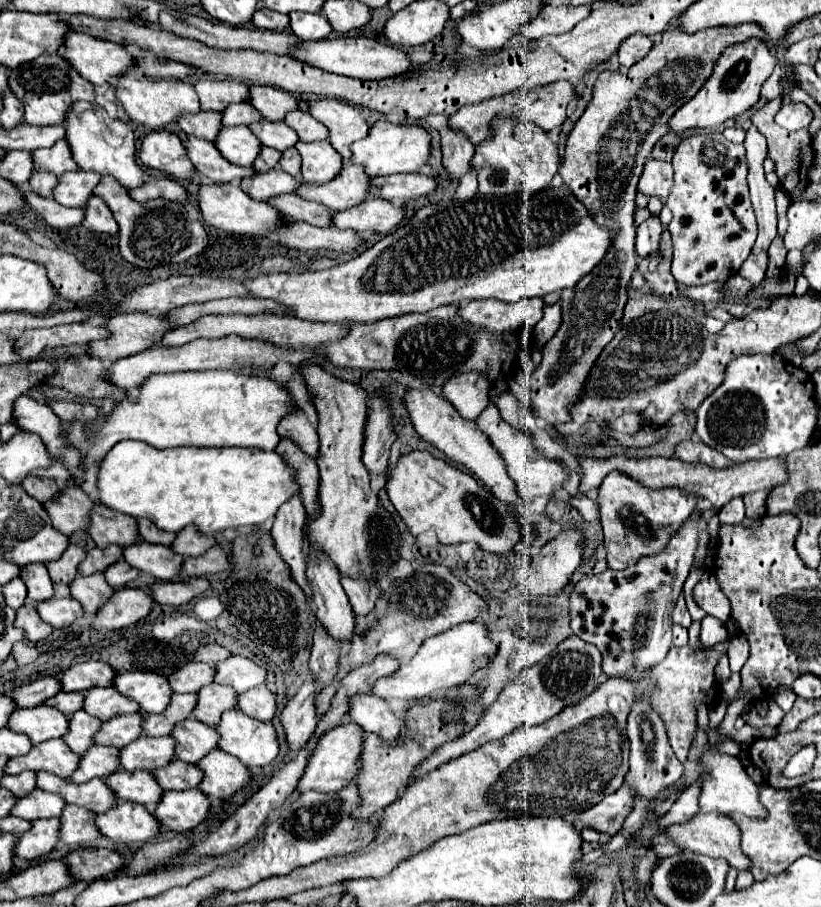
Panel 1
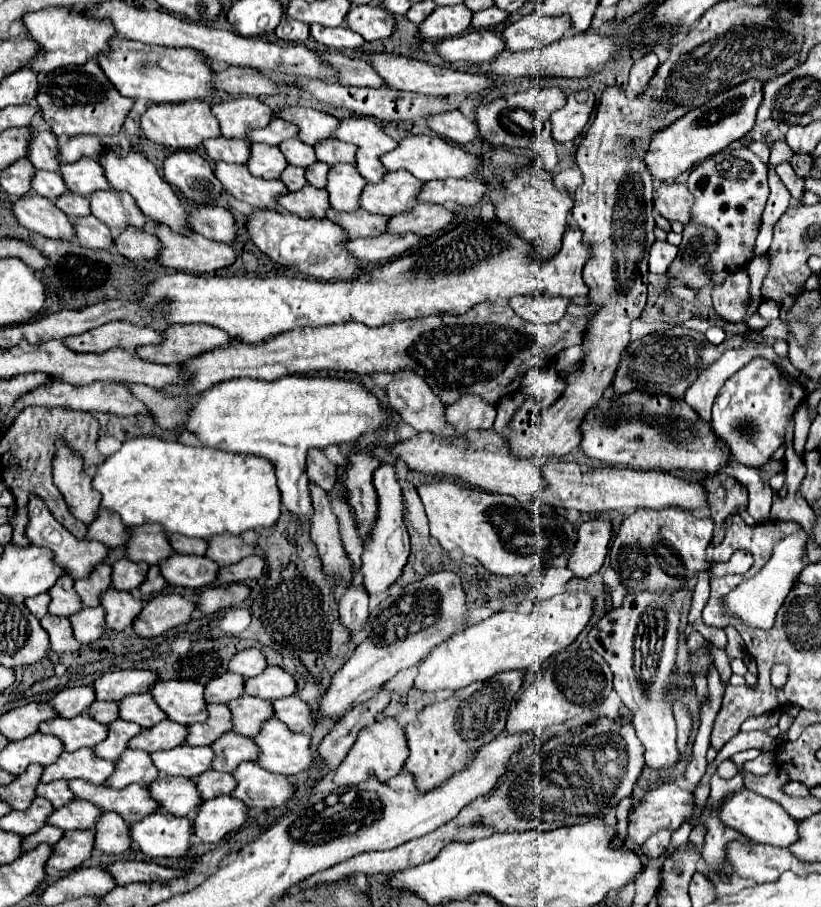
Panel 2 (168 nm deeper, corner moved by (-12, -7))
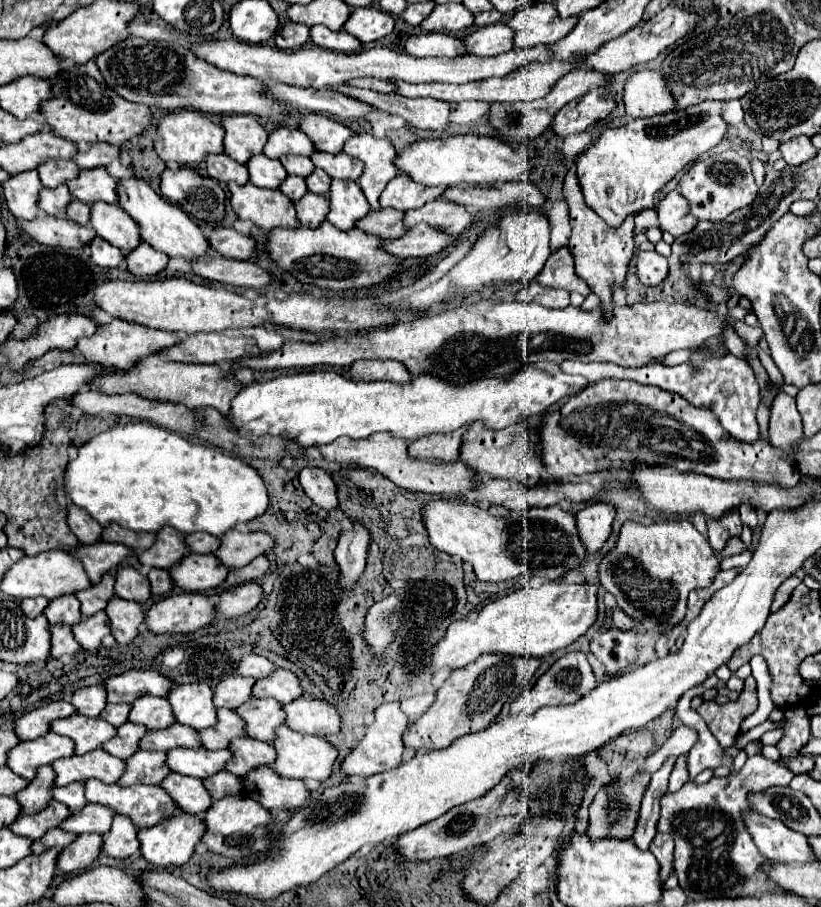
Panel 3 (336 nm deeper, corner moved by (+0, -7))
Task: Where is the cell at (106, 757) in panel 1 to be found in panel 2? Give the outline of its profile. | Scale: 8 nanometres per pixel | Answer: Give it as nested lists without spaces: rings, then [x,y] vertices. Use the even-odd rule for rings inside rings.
[[[126,750],[124,756],[116,762],[116,772],[106,782],[112,788],[126,788],[134,782],[148,786],[158,778],[160,770],[152,764],[152,758],[144,750]]]

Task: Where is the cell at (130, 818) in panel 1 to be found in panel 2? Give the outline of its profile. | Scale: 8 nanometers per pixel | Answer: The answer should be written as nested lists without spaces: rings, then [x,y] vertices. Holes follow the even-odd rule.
[[[162,810],[132,824],[132,840],[150,858],[186,856],[192,846],[192,834],[190,818],[178,818]]]

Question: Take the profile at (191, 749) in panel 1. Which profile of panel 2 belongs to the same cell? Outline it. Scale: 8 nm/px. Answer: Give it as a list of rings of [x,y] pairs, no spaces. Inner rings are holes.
[[[228,732],[220,736],[212,744],[212,748],[216,752],[216,760],[212,766],[214,770],[220,770],[220,772],[234,772],[240,762],[256,760],[260,752],[260,748],[256,748],[256,742],[252,738],[240,736],[238,732]]]

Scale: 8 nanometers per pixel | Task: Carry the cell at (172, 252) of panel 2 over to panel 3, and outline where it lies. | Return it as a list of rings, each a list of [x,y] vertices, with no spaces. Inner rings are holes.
[[[210,252],[206,256],[200,256],[190,262],[190,268],[194,274],[208,278],[208,280],[218,280],[222,284],[232,284],[232,286],[248,286],[248,288],[262,288],[270,284],[270,274],[262,270],[258,264],[250,260],[234,260],[234,258],[224,258],[222,254]]]

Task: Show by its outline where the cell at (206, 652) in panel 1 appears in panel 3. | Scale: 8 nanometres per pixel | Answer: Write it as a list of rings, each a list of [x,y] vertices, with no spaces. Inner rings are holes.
[[[248,654],[240,660],[236,672],[240,676],[252,676],[252,678],[264,678],[268,676],[268,672],[274,670],[274,664],[264,658],[264,656],[258,656],[258,654]]]

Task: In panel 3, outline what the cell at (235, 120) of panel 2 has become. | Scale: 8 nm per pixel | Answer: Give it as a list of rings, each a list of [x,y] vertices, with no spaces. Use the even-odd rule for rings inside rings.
[[[254,114],[220,116],[220,124],[226,130],[224,152],[240,164],[246,164],[250,156],[260,154],[268,140],[268,132]]]

